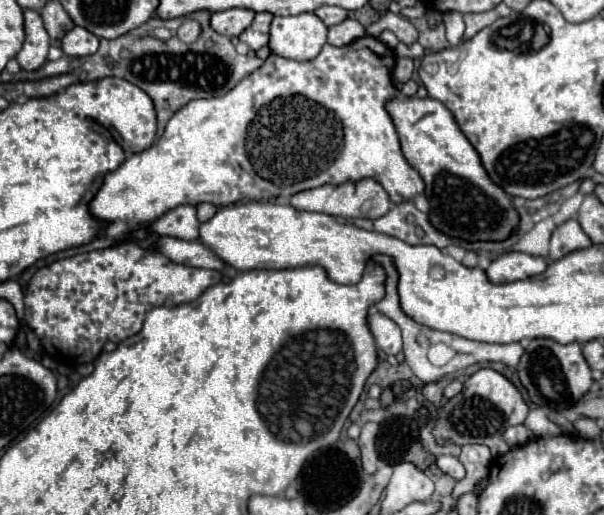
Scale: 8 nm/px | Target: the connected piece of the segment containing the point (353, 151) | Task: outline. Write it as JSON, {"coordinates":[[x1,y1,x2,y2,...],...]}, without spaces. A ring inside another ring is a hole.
{"coordinates":[[360,37,358,41,350,43,350,45,344,45,344,47,334,47,334,45,324,45,320,55,310,59,310,61,292,61,292,59,284,59,280,55,270,55,264,65,260,69,256,69,254,73,246,75,234,89,230,89,224,97,214,97,214,99,196,99,196,101,190,101,188,105,184,105,182,109,178,109,172,119,168,121,166,129,164,129,164,135,154,141,152,147,148,147,146,151,142,153,136,153,136,155,130,155,124,159,124,163,120,165,120,169,114,169,112,173,108,173,108,177,104,177,104,185,98,189,96,197,92,199,92,205,90,205,90,215,102,223,114,223,114,221,124,221,124,223,150,223,154,219,158,219,160,215,164,215,168,209,174,209,178,205,200,205,200,203,212,203,216,207,224,207,224,205,232,205,232,203,238,203,244,199,244,195,240,191,222,191,222,167,226,165,238,165,240,171,244,171,256,185,256,193,258,197,254,201,260,201,260,199,268,199,270,197,290,197,298,191,306,191,306,189,312,189,312,187,320,187,320,185,326,185,326,183,332,183,332,185,340,185,344,181,360,181,364,177,372,177,376,181,382,181,382,175,386,175,388,171,388,185,386,187,386,193,390,195,390,201,392,203,404,203,404,201,412,201,414,197,422,195,424,193,424,187,422,187,422,177,416,169,412,169,412,165,408,165,408,161,404,159,402,151,400,151,400,143,398,143,398,133,392,125,392,119,390,115,386,113,384,109,384,103,392,97,396,97,396,89,394,89,394,83,392,83,392,67,394,67,394,53,384,45,380,43,378,39,374,37]]}

